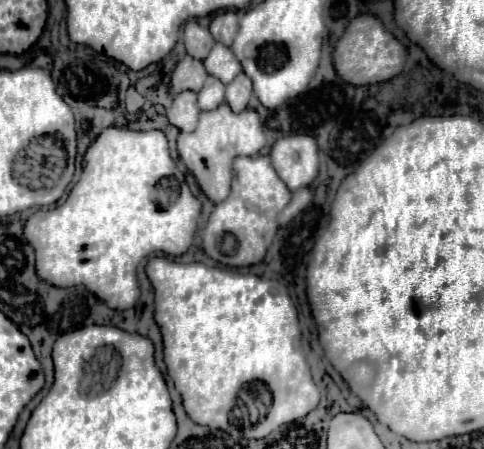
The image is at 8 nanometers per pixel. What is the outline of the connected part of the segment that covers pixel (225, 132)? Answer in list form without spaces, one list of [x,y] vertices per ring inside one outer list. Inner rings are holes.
[[[222,103],[222,107],[216,107],[214,111],[202,111],[198,125],[192,133],[178,135],[178,153],[184,165],[194,173],[206,197],[214,203],[220,203],[230,193],[230,181],[232,181],[230,171],[232,171],[234,157],[236,155],[258,155],[264,143],[266,143],[266,137],[262,131],[262,123],[254,109],[234,113],[230,111],[226,103]]]

